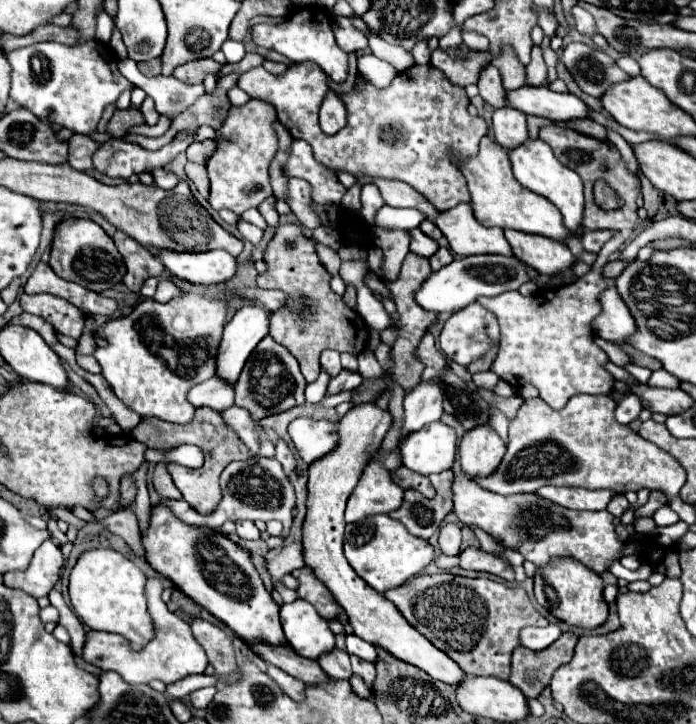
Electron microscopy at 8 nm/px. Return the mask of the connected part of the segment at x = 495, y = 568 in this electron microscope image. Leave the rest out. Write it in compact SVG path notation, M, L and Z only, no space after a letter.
M468 547L460 553L460 567L464 569L472 569L472 571L486 571L492 575L498 575L506 581L514 581L514 571L512 567L500 559L494 553L486 553L484 549L476 549L476 547Z

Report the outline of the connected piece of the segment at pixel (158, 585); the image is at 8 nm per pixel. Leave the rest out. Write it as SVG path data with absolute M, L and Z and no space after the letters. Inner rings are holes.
M162 575L148 577L146 581L146 601L148 601L148 613L152 617L154 625L154 637L150 643L134 651L128 643L126 637L120 637L116 633L106 633L106 631L88 631L86 633L86 643L82 647L82 657L86 663L98 665L104 671L116 671L126 683L138 685L138 683L150 683L152 679L160 679L164 683L174 683L186 675L192 673L204 673L208 659L202 649L202 645L194 639L190 625L180 619L176 613L168 611L166 603L162 601Z

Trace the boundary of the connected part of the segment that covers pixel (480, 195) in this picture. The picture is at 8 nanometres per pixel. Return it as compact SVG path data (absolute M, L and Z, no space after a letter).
M482 137L480 153L468 161L462 161L460 169L468 181L468 189L472 195L470 203L474 207L474 215L478 217L478 221L482 225L516 229L522 233L542 235L542 237L548 237L554 241L566 241L570 237L582 237L582 231L580 233L566 231L566 227L562 225L562 215L558 213L558 209L550 201L546 201L542 195L528 191L526 187L522 187L514 179L506 149L502 149L498 143L490 141L488 137Z

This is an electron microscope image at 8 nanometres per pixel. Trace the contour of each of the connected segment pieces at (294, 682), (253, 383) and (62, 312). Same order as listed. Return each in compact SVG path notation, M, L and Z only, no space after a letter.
M268 665L268 671L266 671L278 685L280 685L280 689L288 695L288 697L292 697L294 701L304 701L306 699L306 685L302 683L302 681L298 681L298 679L294 679L292 675L288 675L288 673L284 673L282 669L278 669L278 667L274 667L274 665Z
M270 335L258 343L258 349L250 353L250 361L246 361L234 389L236 389L236 405L250 411L254 419L262 419L274 413L288 411L296 405L304 403L304 387L306 381L298 369L298 361L276 343Z
M22 293L20 305L26 313L46 319L54 329L60 329L64 335L78 339L82 333L84 313L62 297L50 293L36 293L36 295Z

